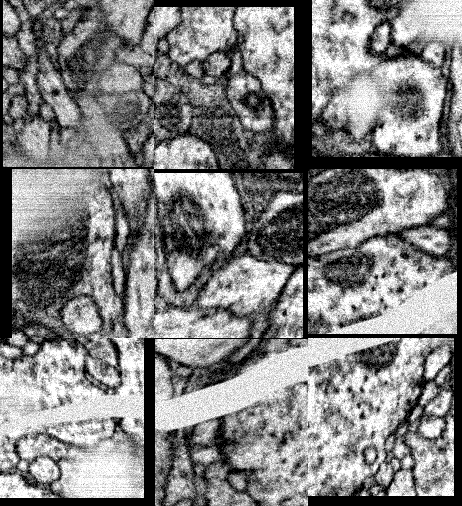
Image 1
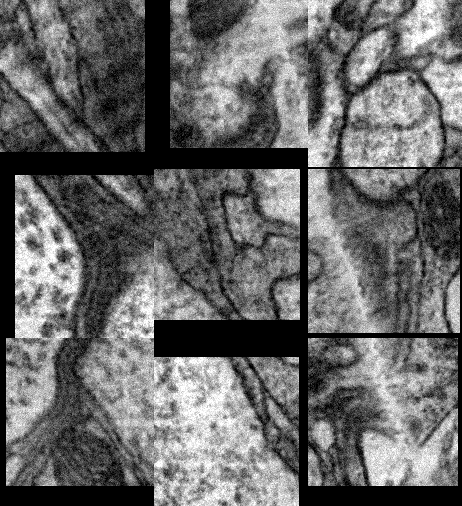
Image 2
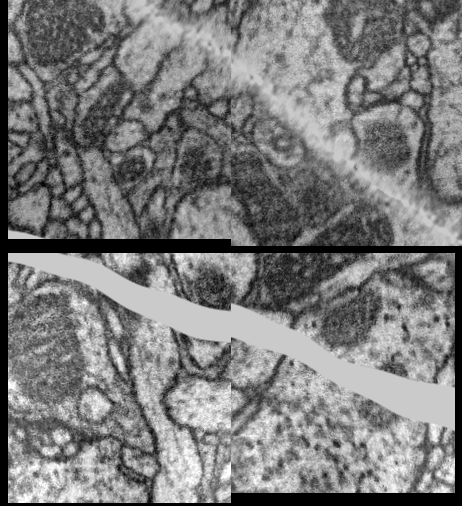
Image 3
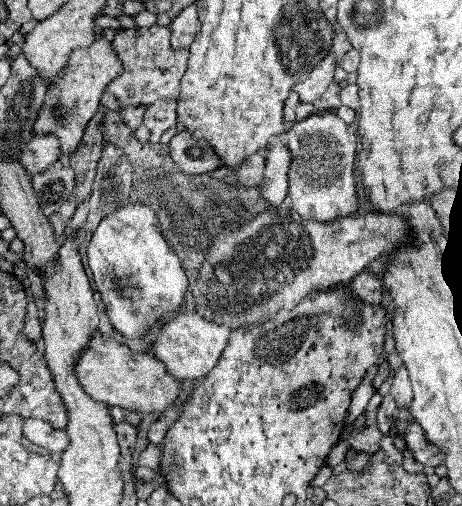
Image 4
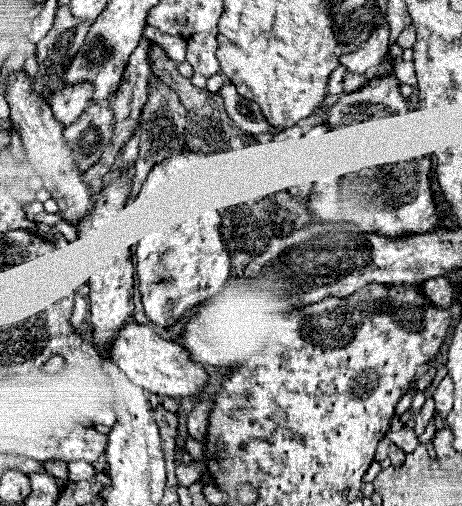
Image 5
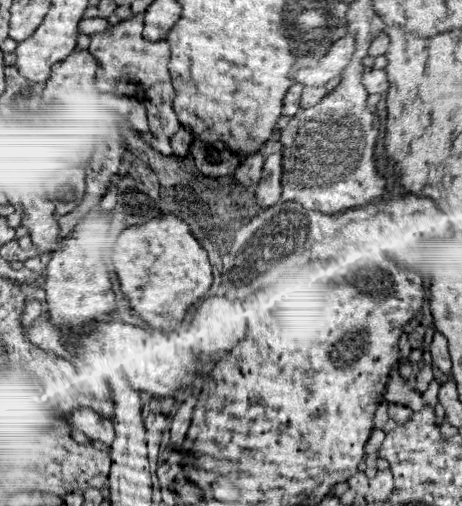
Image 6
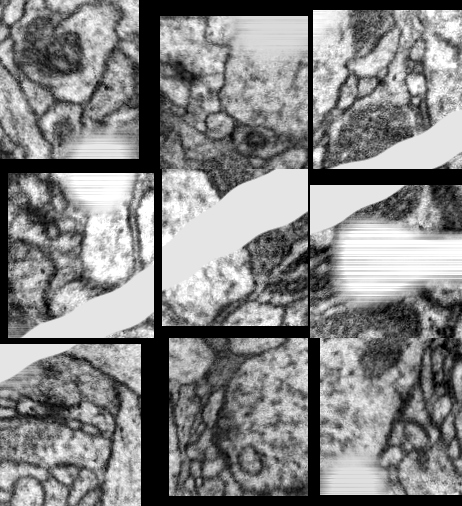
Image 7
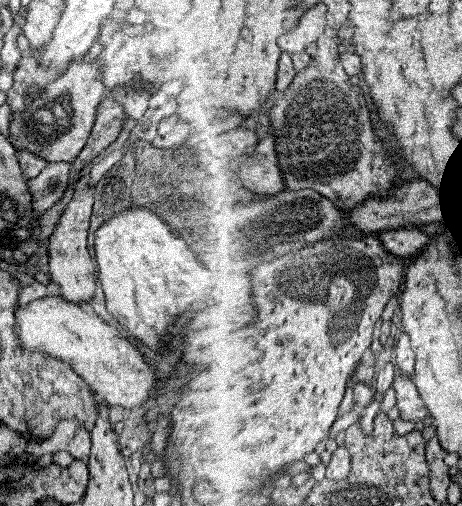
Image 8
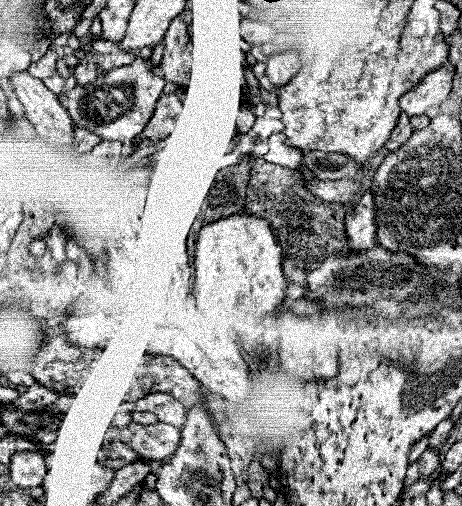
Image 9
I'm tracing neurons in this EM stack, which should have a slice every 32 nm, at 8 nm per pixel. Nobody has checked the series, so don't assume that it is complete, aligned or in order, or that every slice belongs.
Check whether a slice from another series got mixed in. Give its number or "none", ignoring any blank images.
2

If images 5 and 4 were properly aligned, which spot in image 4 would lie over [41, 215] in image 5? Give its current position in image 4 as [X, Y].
[8, 255]

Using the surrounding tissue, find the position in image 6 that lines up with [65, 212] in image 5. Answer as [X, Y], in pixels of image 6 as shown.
[37, 248]

